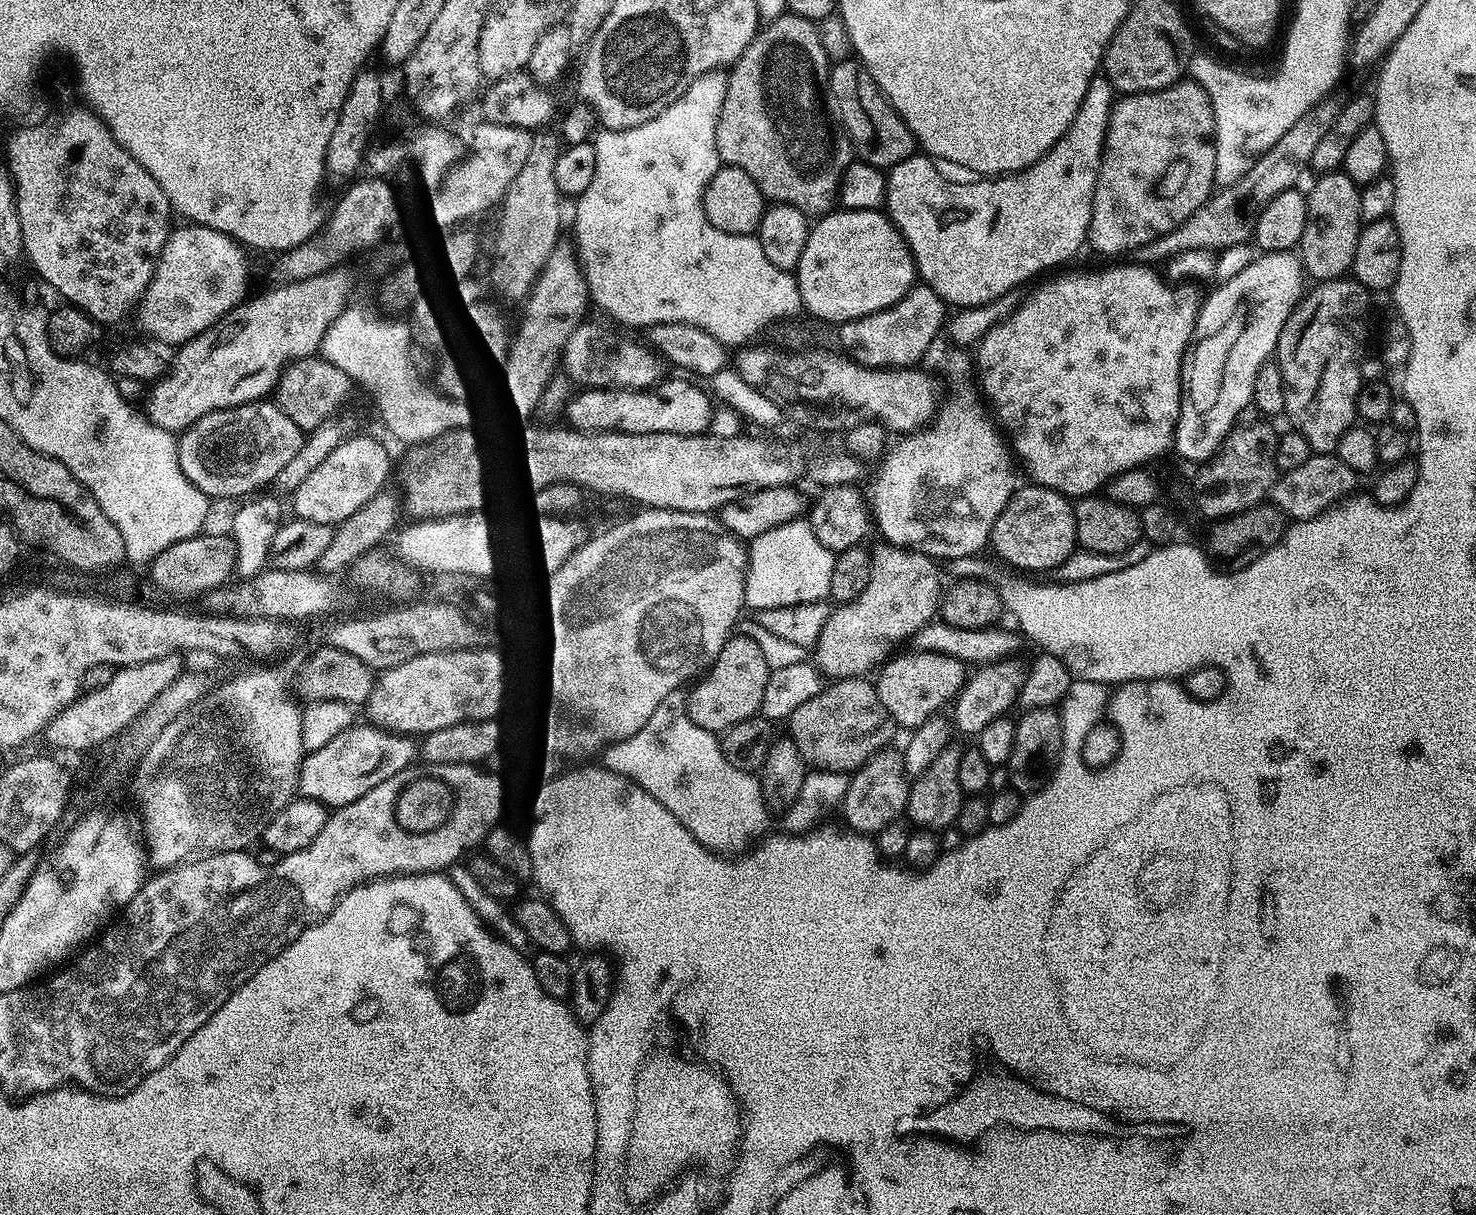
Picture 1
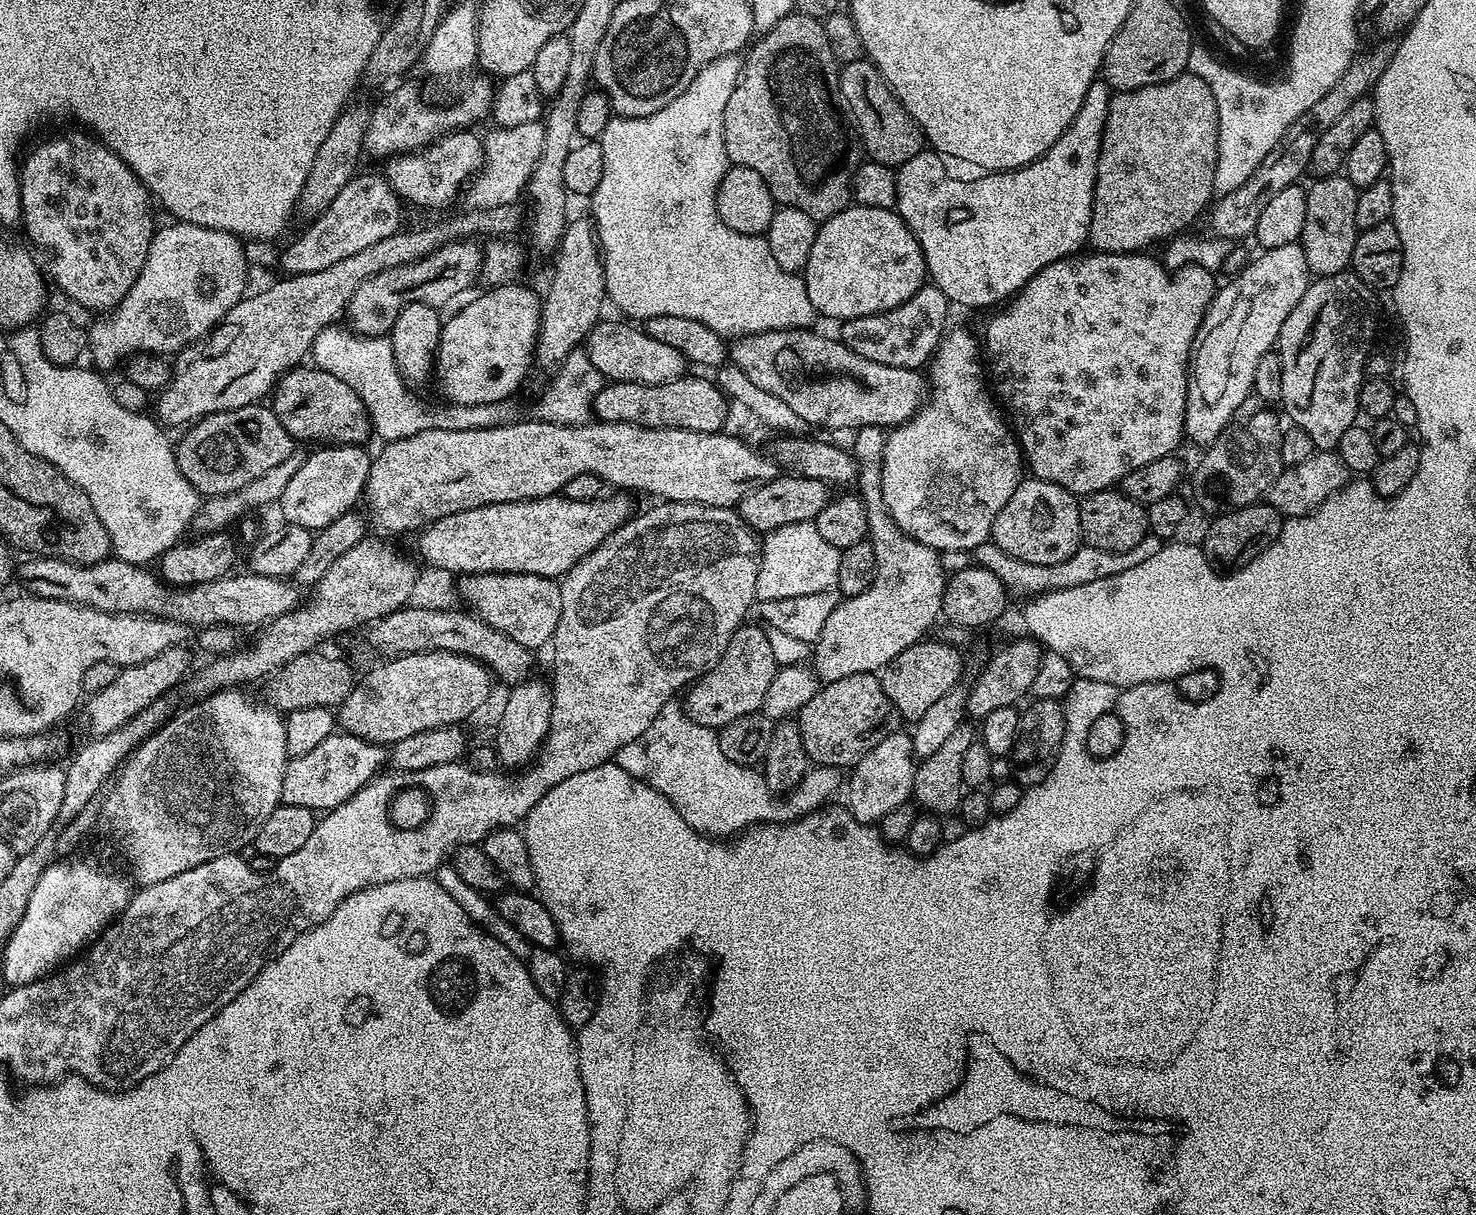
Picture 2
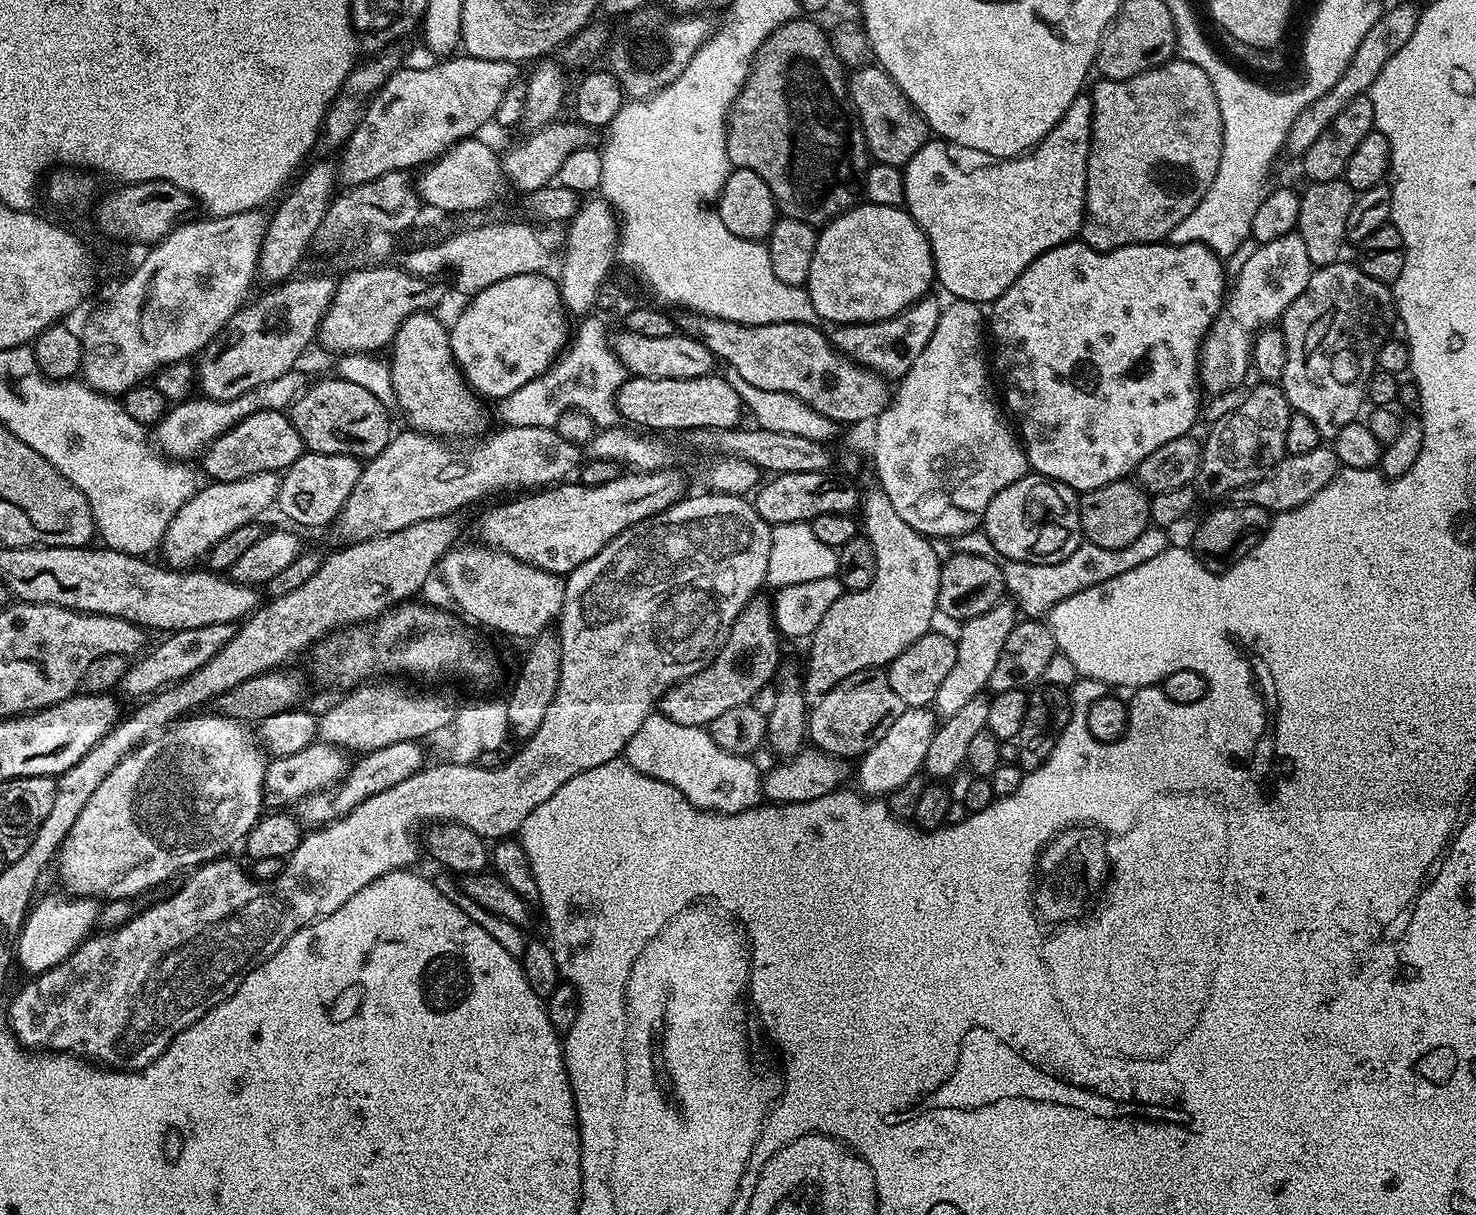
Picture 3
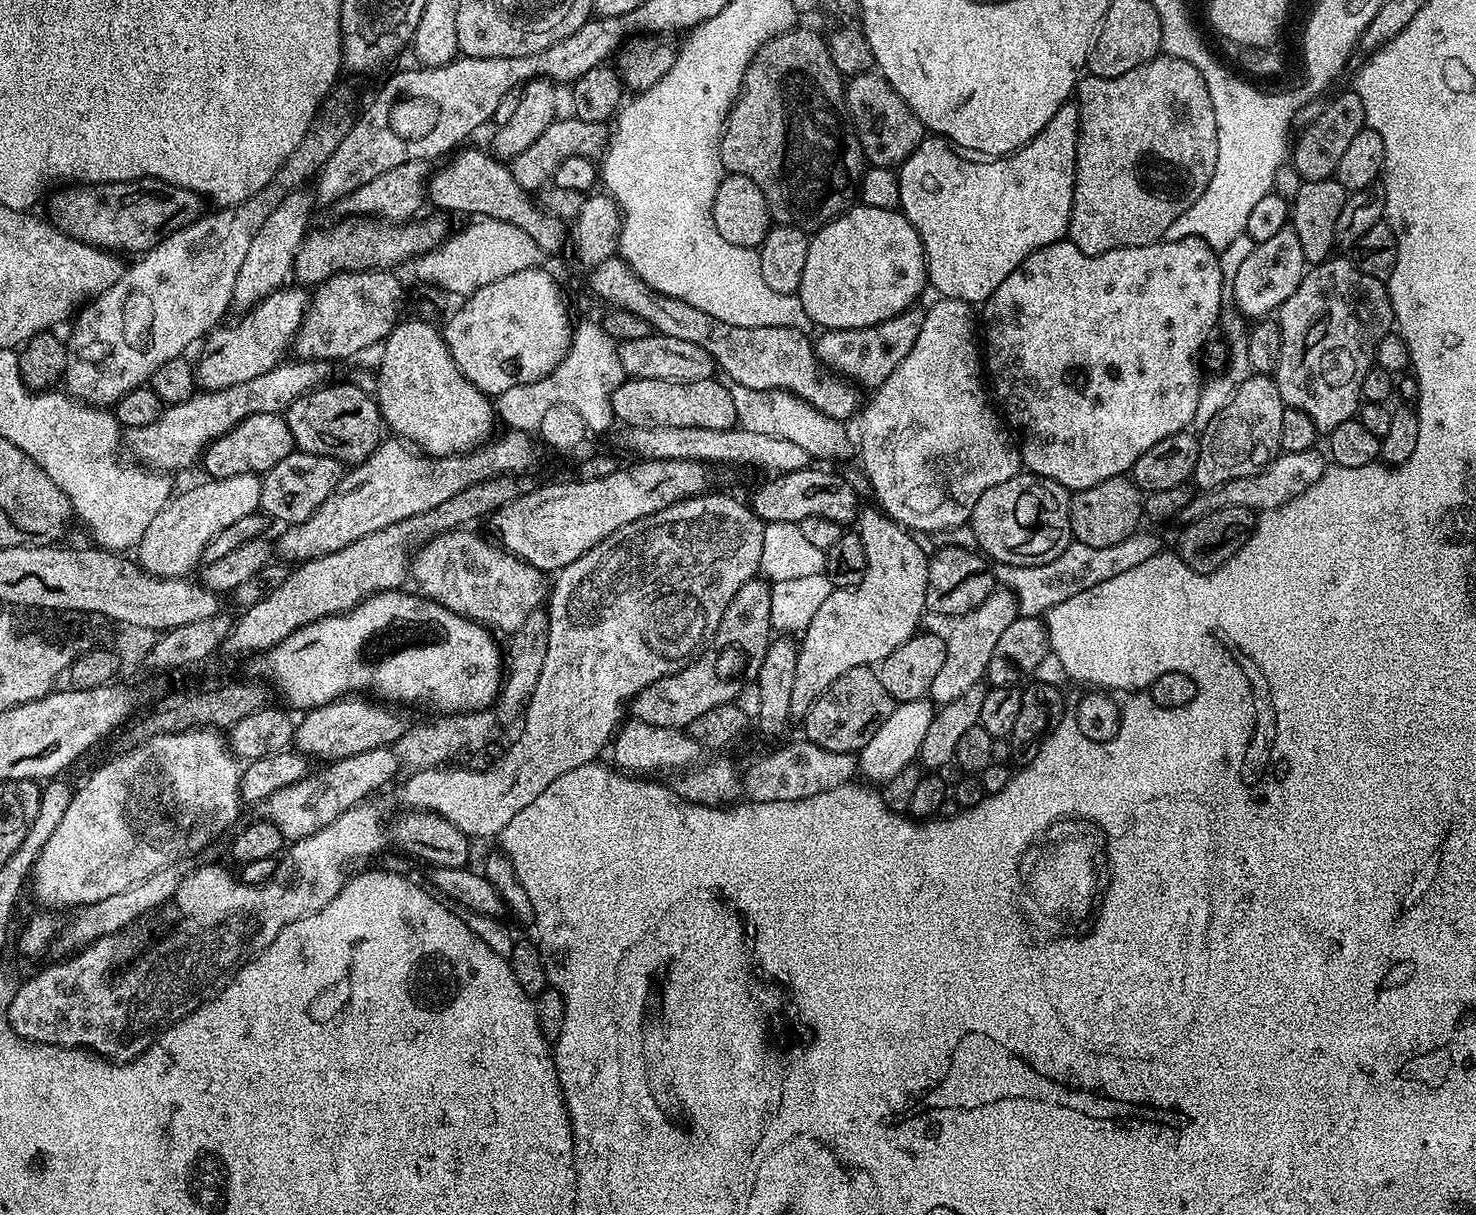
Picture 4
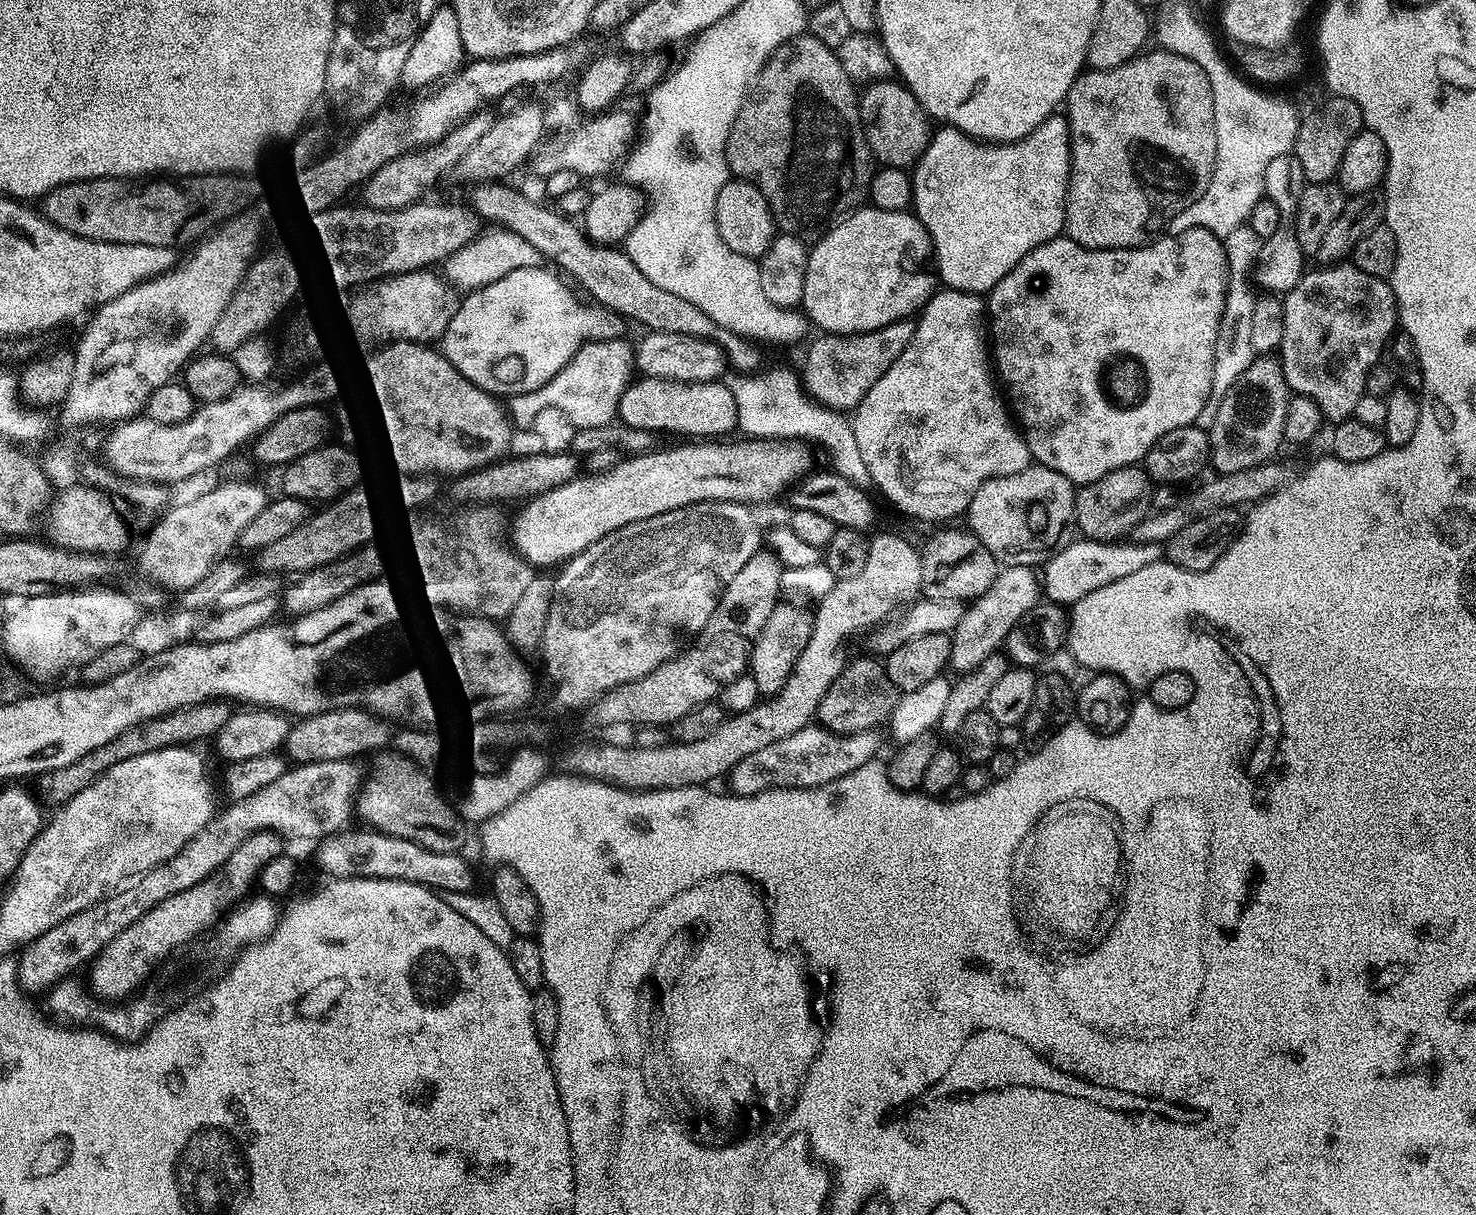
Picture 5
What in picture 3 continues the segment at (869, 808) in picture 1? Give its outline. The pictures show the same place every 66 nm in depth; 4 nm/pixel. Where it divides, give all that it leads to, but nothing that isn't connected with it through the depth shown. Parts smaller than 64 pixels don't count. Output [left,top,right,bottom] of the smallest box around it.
[859,707,934,798]

